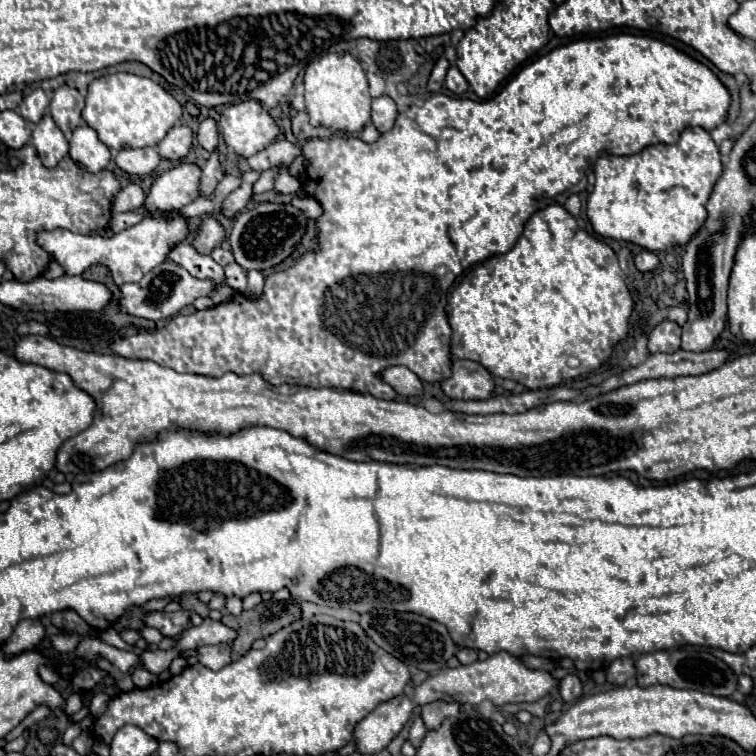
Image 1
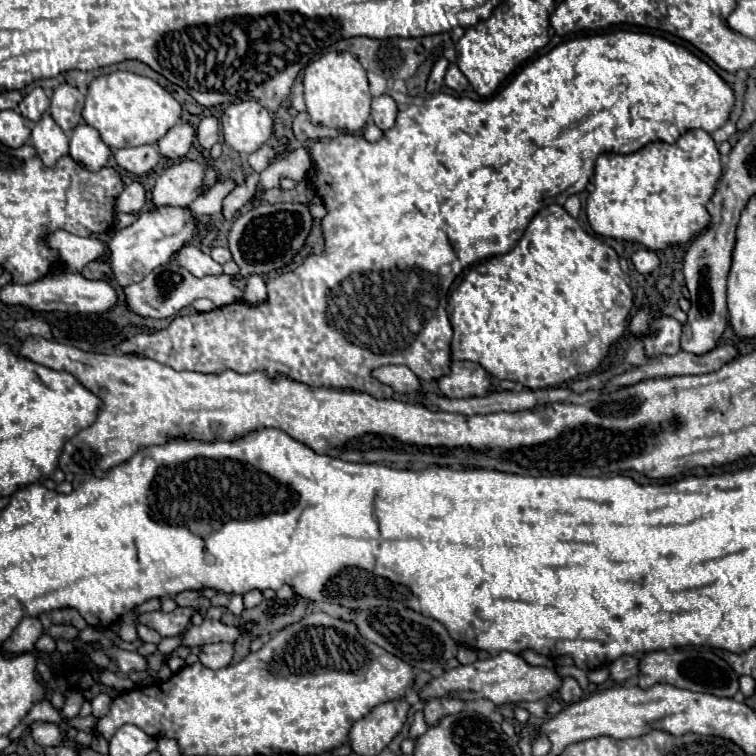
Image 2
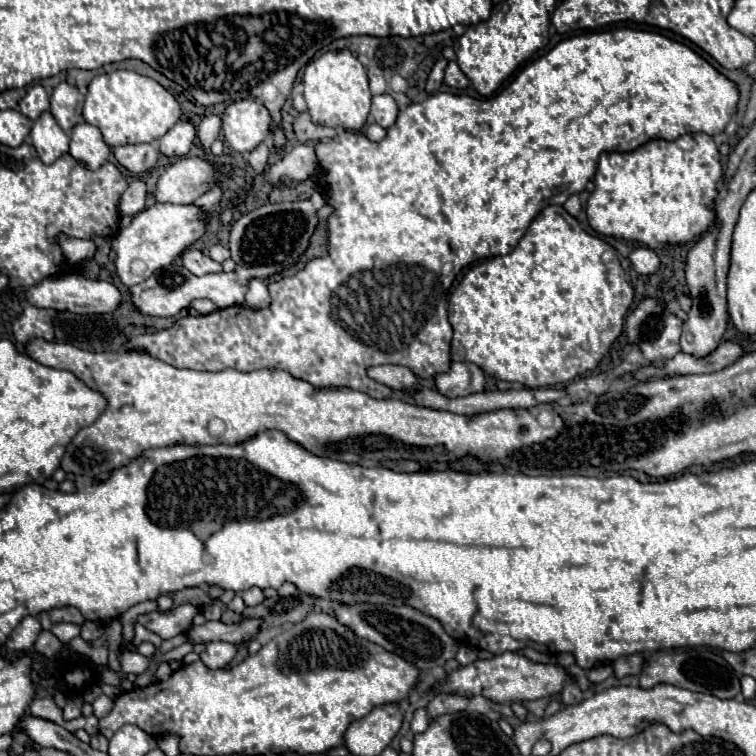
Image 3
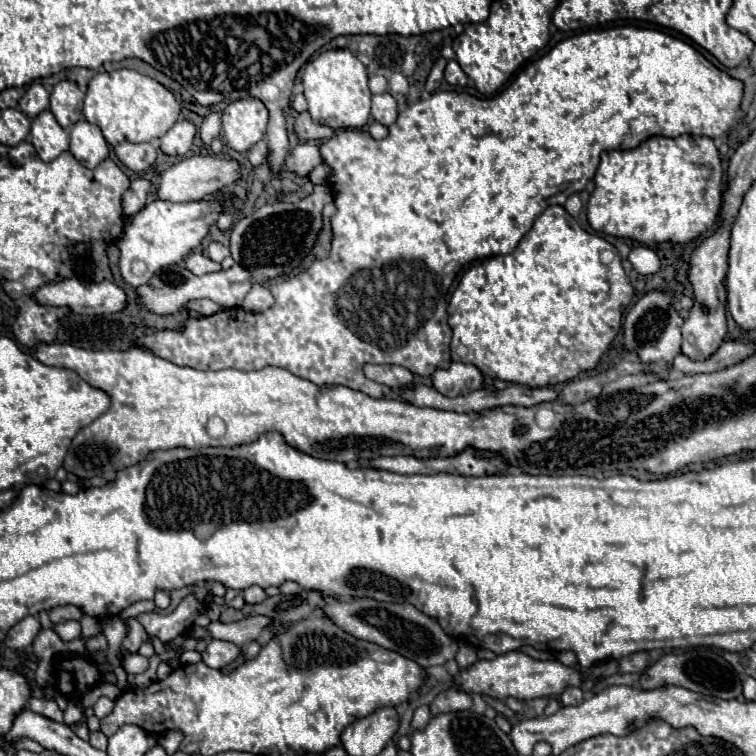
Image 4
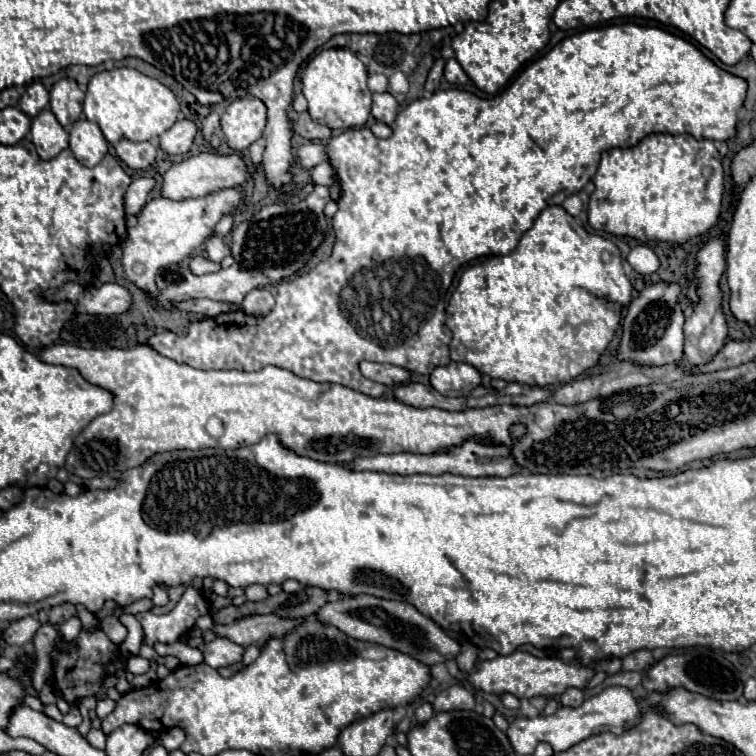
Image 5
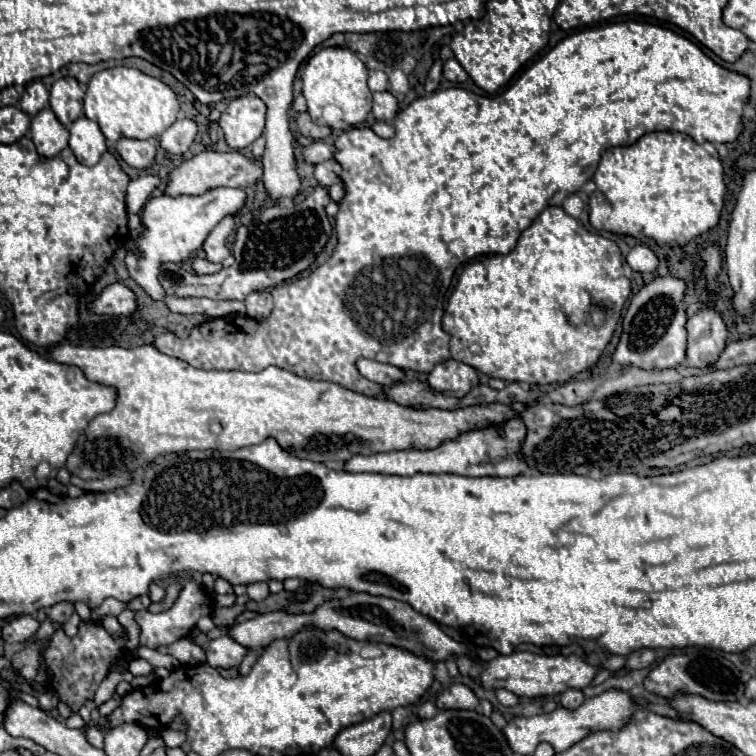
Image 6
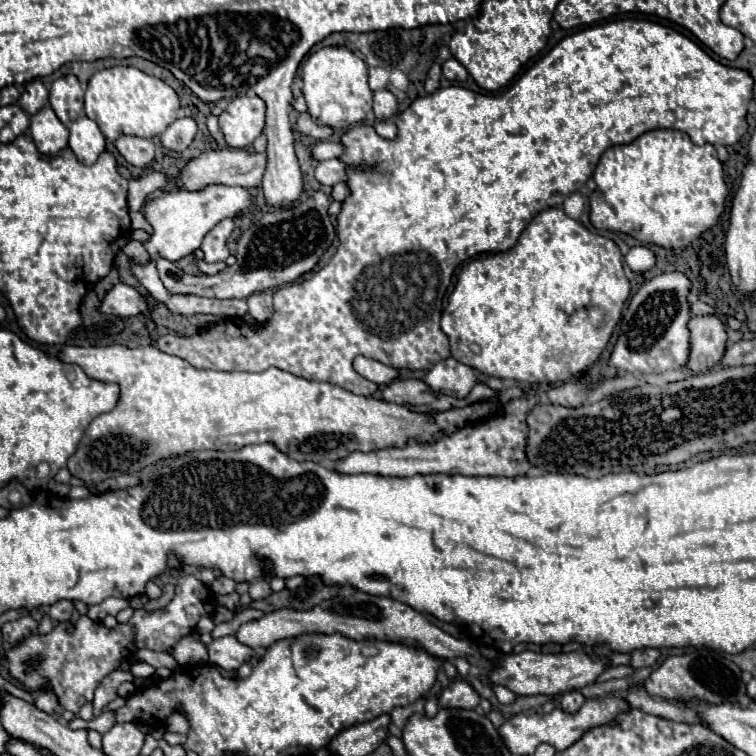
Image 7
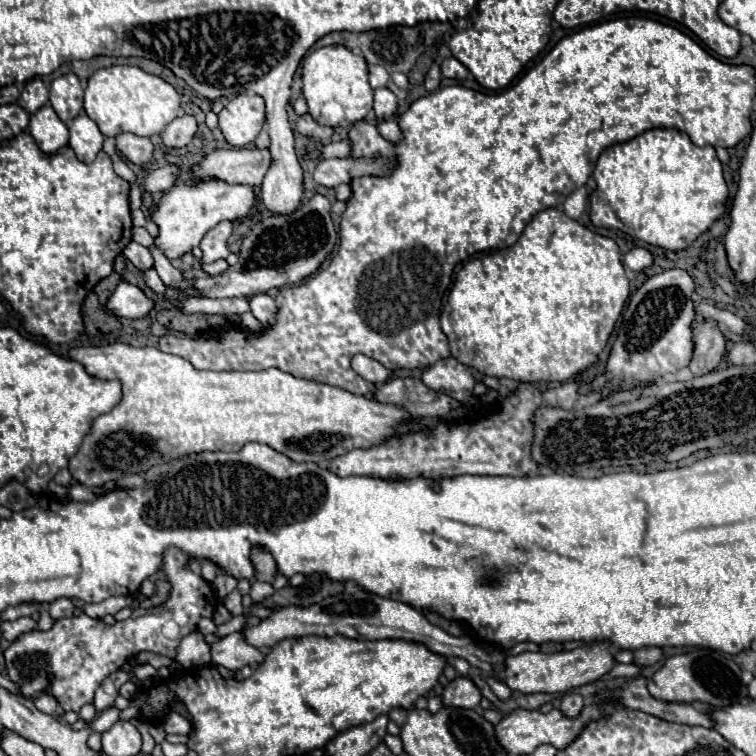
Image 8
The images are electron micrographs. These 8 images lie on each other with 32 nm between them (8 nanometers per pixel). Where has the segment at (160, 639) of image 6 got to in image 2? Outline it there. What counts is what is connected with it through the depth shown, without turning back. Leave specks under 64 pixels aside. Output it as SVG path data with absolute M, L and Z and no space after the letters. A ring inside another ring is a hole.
M176 608L170 614L166 614L166 612L146 612L146 614L138 616L140 624L146 624L148 628L154 628L156 632L160 632L160 636L182 634L188 628L190 618L192 618L190 608Z

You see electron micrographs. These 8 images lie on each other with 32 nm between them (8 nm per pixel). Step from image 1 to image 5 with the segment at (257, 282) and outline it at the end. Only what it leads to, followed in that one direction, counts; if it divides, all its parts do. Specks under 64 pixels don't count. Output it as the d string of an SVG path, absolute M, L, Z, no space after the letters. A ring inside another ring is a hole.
M254 288L250 294L246 294L242 308L244 312L252 312L252 316L260 316L264 312L268 312L268 308L272 308L274 304L274 296L270 294L268 288Z

